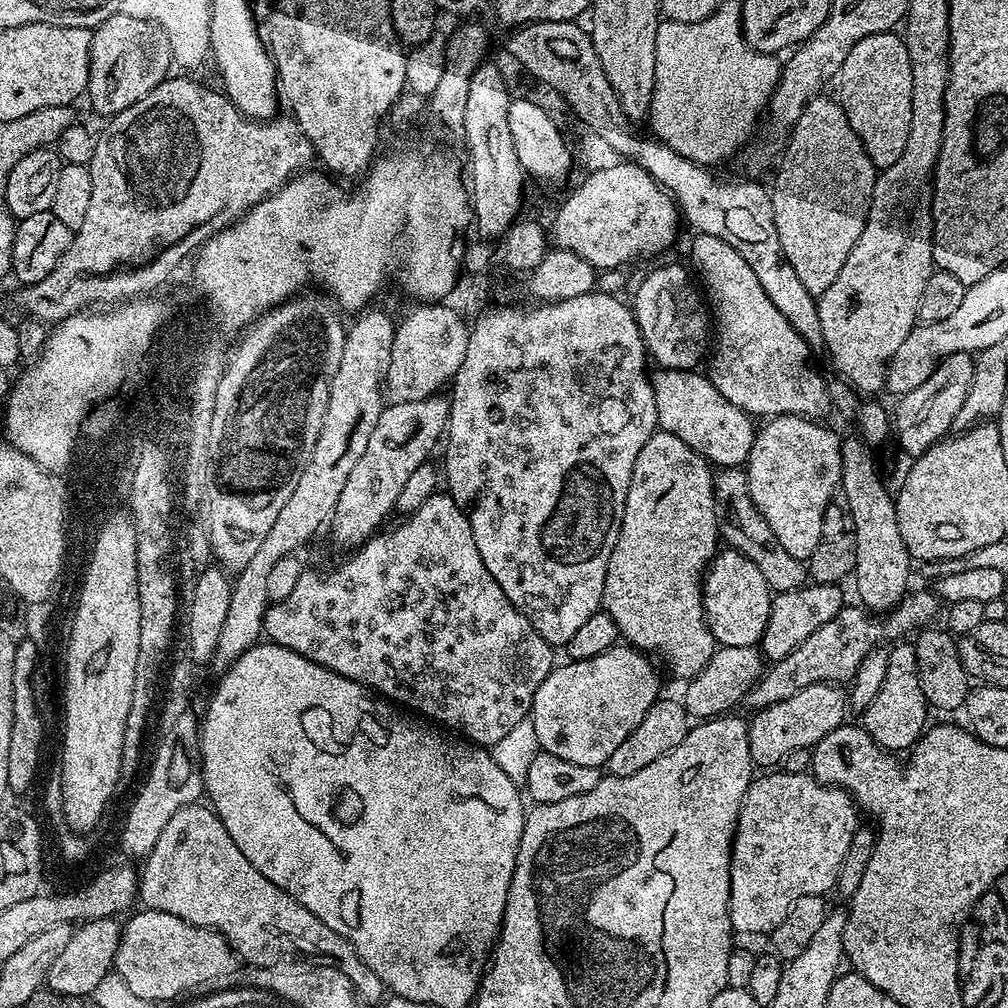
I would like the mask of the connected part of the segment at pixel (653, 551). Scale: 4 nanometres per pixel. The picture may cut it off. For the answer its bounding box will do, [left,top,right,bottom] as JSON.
[603,430,722,682]

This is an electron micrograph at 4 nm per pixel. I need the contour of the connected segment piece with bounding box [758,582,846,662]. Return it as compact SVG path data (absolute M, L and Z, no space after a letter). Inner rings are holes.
M808 582L789 592L775 593L770 606L770 618L766 618L766 630L758 645L765 661L775 662L786 658L786 654L802 646L802 642L806 642L806 638L810 638L810 634L814 634L818 626L830 622L830 618L834 618L834 614L838 614L846 604L840 590L840 584Z

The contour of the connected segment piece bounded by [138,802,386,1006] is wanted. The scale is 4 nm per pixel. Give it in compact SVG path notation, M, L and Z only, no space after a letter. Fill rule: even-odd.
M197 802L178 810L170 822L162 829L158 842L154 842L154 850L149 852L143 861L144 869L141 867L138 872L138 900L145 909L154 912L165 912L174 914L174 918L182 918L199 928L213 928L219 932L229 944L232 945L233 953L245 965L263 965L264 958L264 932L273 932L281 936L292 948L297 948L304 956L317 956L317 961L325 965L332 965L346 975L353 983L356 996L368 1006L379 1005L385 999L386 989L382 978L354 950L354 946L338 930L330 930L322 918L310 914L306 906L302 906L286 890L276 888L270 878L266 878L234 846L234 838L226 834L226 826L222 826L219 816L211 807Z

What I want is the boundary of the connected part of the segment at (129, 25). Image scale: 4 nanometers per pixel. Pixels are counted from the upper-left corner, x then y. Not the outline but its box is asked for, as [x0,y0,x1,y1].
[86,12,174,118]

